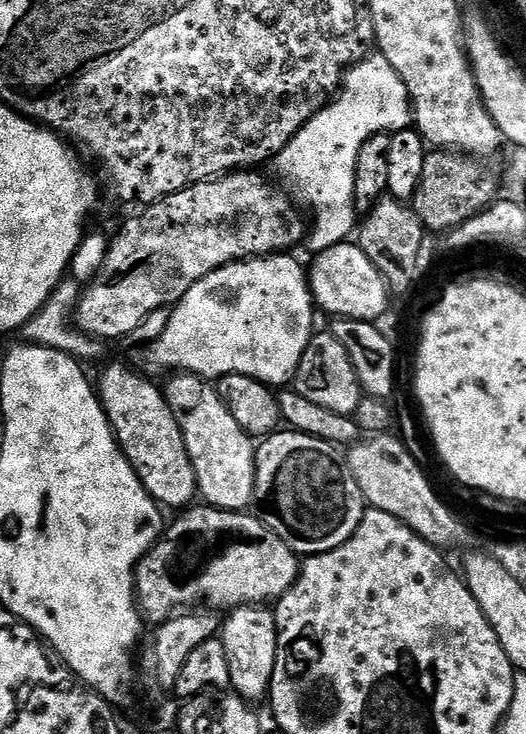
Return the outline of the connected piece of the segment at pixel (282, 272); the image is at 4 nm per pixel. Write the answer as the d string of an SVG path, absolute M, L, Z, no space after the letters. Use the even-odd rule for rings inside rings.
M273 254L271 256L254 256L246 260L235 260L233 264L216 268L210 274L206 274L206 278L194 282L194 286L190 286L190 290L186 290L186 294L180 300L180 303L171 309L169 321L166 323L166 330L163 330L161 336L152 343L145 343L143 345L142 350L144 350L144 353L140 356L138 368L143 375L149 378L157 378L156 376L160 375L163 377L165 374L193 372L195 376L202 376L209 382L230 374L246 374L247 376L254 377L256 380L261 380L262 383L269 386L284 384L287 380L289 383L295 377L298 370L298 362L302 362L302 354L312 340L314 335L312 323L315 322L316 316L318 317L318 309L312 298L312 287L308 284L308 273L305 265L300 265L292 257L292 254Z

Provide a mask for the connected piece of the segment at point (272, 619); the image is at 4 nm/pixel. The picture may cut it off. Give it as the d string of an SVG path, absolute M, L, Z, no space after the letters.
M244 604L231 609L223 617L218 639L226 646L226 662L230 666L230 688L237 696L257 702L269 695L274 678L274 662L278 662L280 626L275 611L259 604Z

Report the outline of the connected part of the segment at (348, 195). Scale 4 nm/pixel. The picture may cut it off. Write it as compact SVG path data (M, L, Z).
M372 54L359 64L353 63L348 71L344 73L344 82L338 95L310 122L302 126L294 138L274 157L276 164L276 176L279 187L297 205L312 211L312 232L307 233L306 244L312 247L313 253L324 252L330 246L338 246L349 239L348 236L357 231L358 213L356 210L356 195L354 194L354 178L356 177L356 166L358 154L362 146L371 136L401 132L413 123L412 101L408 99L408 91L402 82L400 75L386 62L386 58L379 54Z

